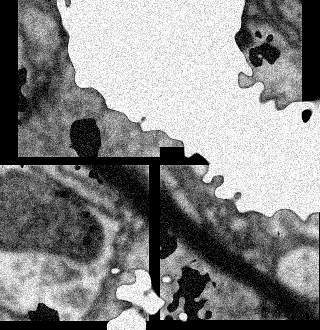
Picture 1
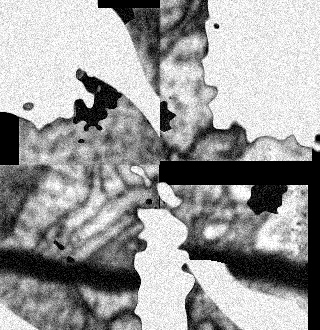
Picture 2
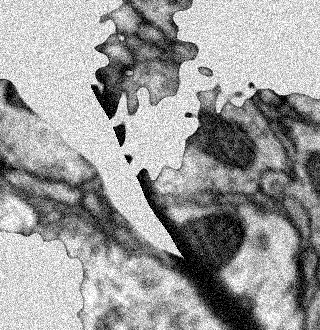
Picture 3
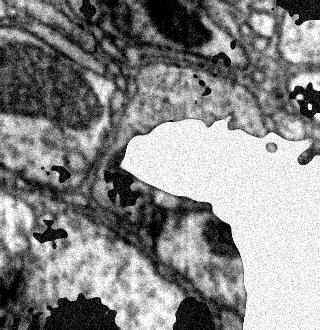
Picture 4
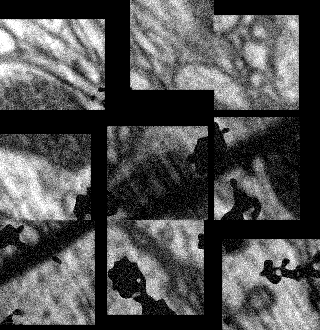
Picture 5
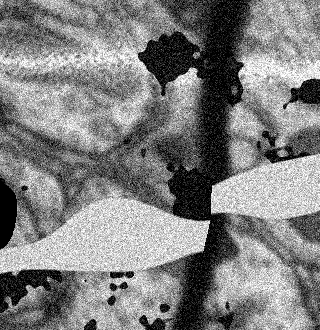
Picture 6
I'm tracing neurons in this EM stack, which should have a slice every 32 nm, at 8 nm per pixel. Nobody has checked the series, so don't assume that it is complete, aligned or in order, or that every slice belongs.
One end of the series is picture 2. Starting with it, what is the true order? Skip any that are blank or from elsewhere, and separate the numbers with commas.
2, 1, 6, 4, 5, 3

